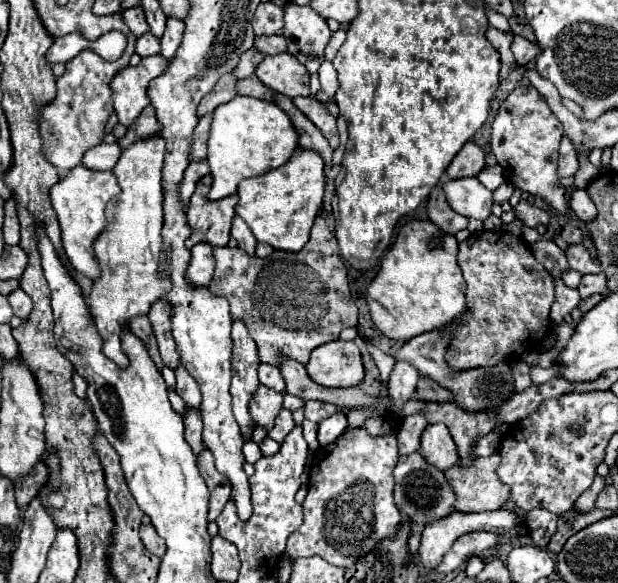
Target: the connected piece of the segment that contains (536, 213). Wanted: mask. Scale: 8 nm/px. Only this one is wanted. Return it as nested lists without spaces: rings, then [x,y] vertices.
[[[520,201],[516,207],[514,207],[516,215],[524,221],[526,227],[536,227],[536,225],[550,225],[550,213],[544,211],[544,209],[538,209],[536,205],[530,205],[528,201]]]

